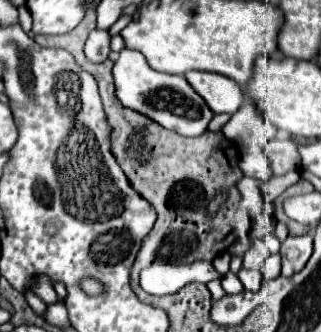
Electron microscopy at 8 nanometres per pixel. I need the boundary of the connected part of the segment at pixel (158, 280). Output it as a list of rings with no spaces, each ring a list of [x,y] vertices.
[[[196,260],[190,264],[152,264],[142,270],[140,284],[148,294],[164,296],[174,294],[180,288],[184,288],[190,282],[210,282],[214,278],[220,278],[220,274],[214,270],[212,262]]]

